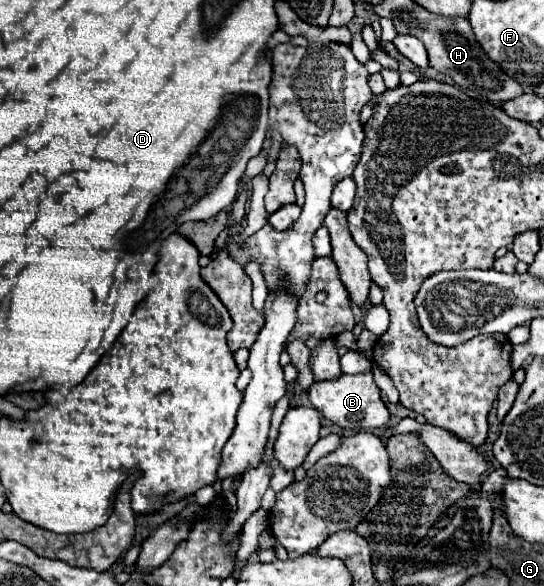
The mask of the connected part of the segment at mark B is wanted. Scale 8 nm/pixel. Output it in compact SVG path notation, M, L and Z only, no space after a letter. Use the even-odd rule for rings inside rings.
M361 372L361 374L343 374L337 380L323 380L323 382L313 382L309 388L309 400L319 410L327 420L337 424L339 428L347 432L367 432L375 428L383 428L389 422L389 410L381 400L379 388L373 382L371 372Z

